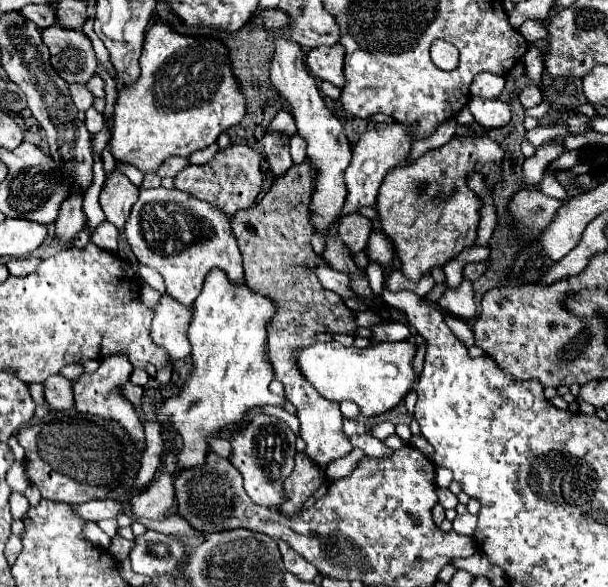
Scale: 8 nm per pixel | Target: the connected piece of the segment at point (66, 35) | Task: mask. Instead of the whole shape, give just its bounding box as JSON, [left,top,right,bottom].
[43,24,97,84]

